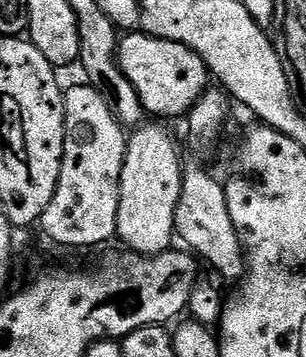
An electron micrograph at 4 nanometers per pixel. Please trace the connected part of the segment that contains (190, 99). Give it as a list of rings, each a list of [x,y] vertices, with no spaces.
[[[132,31],[119,38],[118,60],[126,79],[130,79],[134,91],[138,91],[138,99],[142,103],[145,114],[152,116],[153,113],[156,116],[153,118],[156,119],[164,119],[160,117],[183,118],[198,103],[199,97],[210,85],[208,64],[194,51],[190,51],[190,47],[177,41],[163,41],[157,37],[150,37],[143,31]]]

